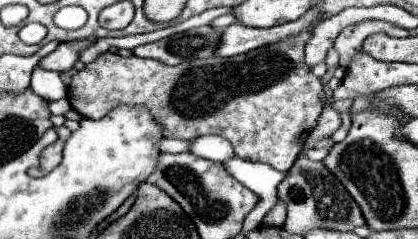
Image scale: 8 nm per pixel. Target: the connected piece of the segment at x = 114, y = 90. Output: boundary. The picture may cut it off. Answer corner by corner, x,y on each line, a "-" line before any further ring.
301,33
237,57
193,59
173,67
155,59
141,59
135,55
121,57
107,51
73,75
67,97
71,107
89,119
101,119
117,105
145,105
155,119
163,123
165,137
197,139
201,135
221,135
233,143
233,149
241,159
267,163
277,171
289,171
301,153
307,135
315,129
325,99
321,81
303,65
303,47
309,37
311,33

